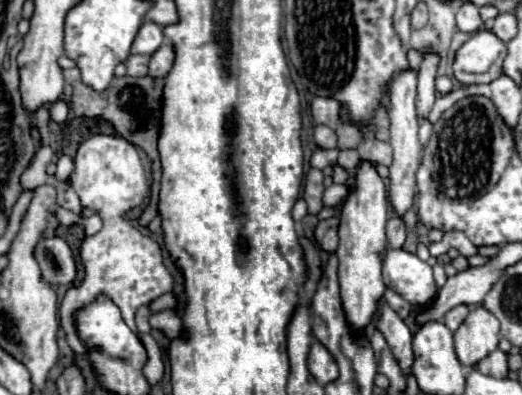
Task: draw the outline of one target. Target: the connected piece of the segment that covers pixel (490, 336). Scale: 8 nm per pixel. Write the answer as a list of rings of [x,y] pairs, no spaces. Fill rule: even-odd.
[[[479,307],[469,313],[469,317],[461,323],[453,337],[457,359],[461,361],[463,367],[471,369],[497,349],[499,321],[493,313]]]

